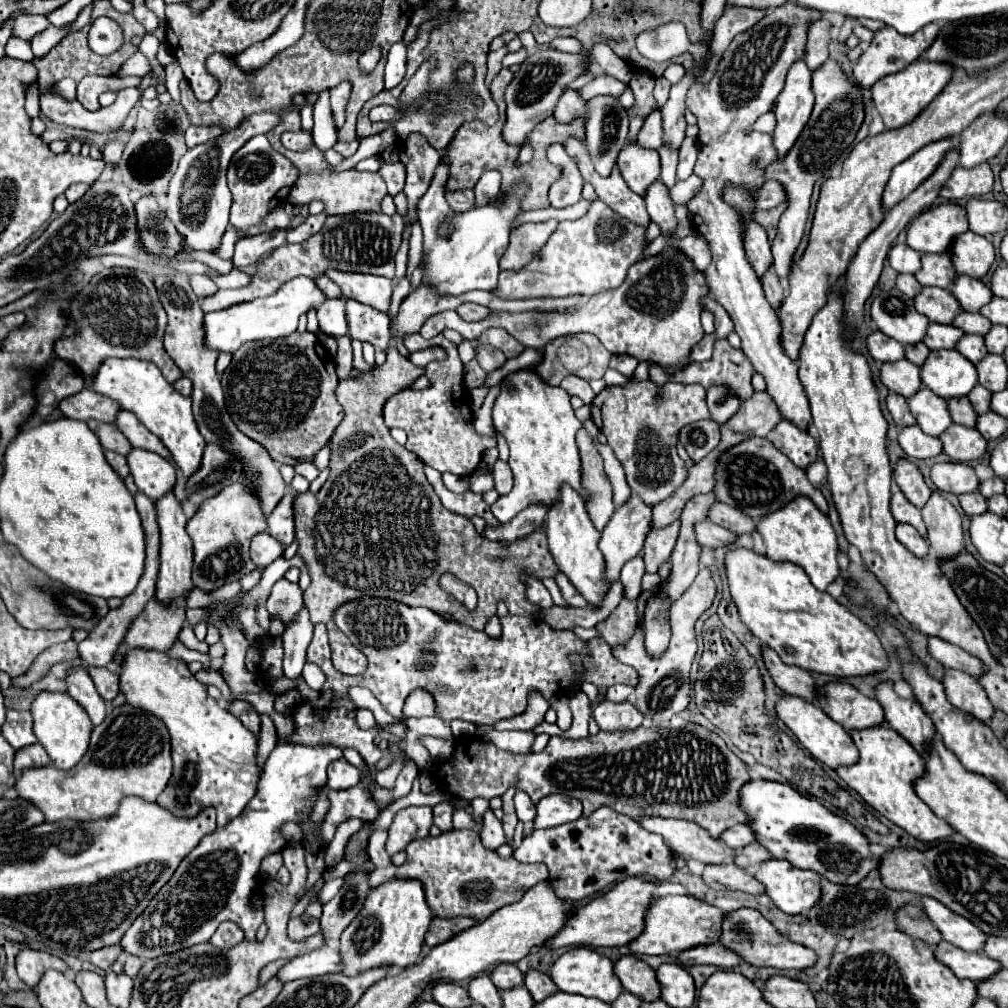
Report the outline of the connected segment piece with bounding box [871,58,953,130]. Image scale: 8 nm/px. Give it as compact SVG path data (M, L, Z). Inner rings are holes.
M919 58L909 68L877 80L871 86L871 100L883 118L885 130L901 128L901 126L909 124L911 120L915 120L917 114L921 114L921 110L925 110L935 100L935 96L949 84L951 74L953 74L953 70L949 64L927 62L927 60Z

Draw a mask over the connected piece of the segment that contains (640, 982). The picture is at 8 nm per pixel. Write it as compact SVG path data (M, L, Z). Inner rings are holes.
M623 956L615 964L615 974L623 988L641 1000L657 1000L661 996L661 986L657 982L655 970L639 960L637 956Z

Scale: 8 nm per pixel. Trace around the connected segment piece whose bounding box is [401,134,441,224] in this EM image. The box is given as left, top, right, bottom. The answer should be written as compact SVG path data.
M411 134L403 142L401 162L407 166L407 180L403 192L409 200L409 222L413 224L417 220L415 204L429 188L429 182L433 180L433 170L441 162L441 154L433 146L427 146L427 140L421 134Z

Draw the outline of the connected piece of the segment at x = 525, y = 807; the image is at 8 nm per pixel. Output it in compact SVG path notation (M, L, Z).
M517 792L515 794L515 798L513 798L513 802L515 802L515 812L517 812L517 818L521 820L521 822L531 822L533 818L535 818L535 804L531 802L531 798L525 794L525 792Z

